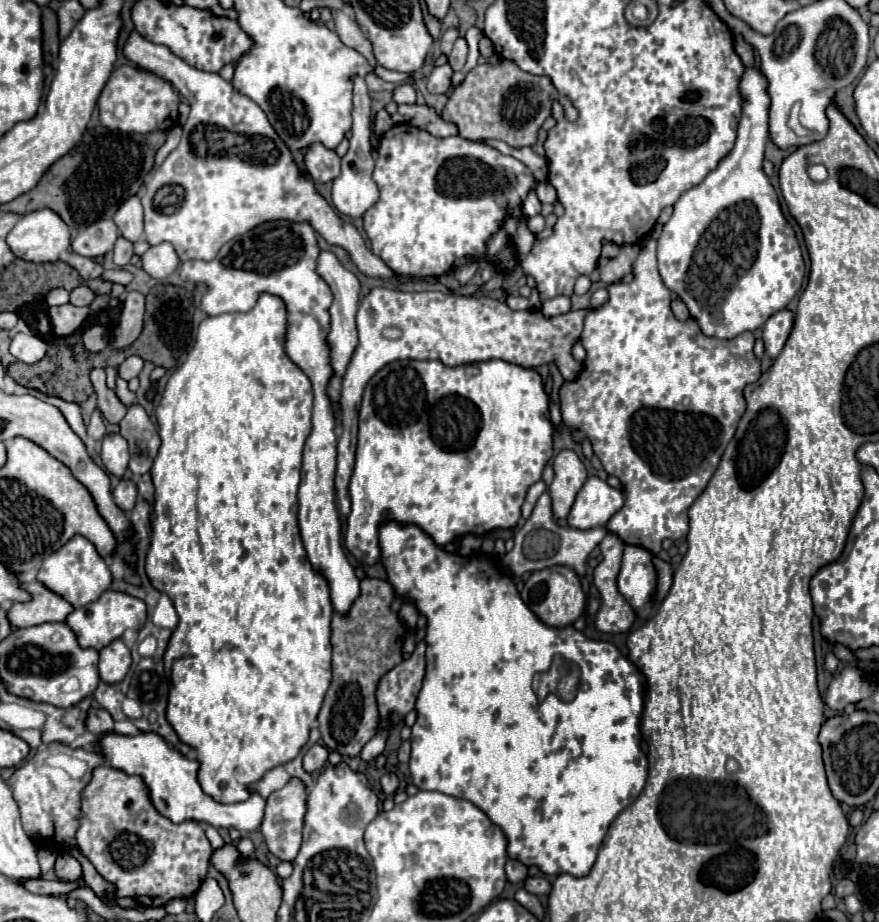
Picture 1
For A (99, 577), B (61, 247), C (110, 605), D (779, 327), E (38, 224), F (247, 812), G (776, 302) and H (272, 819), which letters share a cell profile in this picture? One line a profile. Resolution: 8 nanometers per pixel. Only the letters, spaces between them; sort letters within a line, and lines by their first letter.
A
B E
C
D
F
G
H

